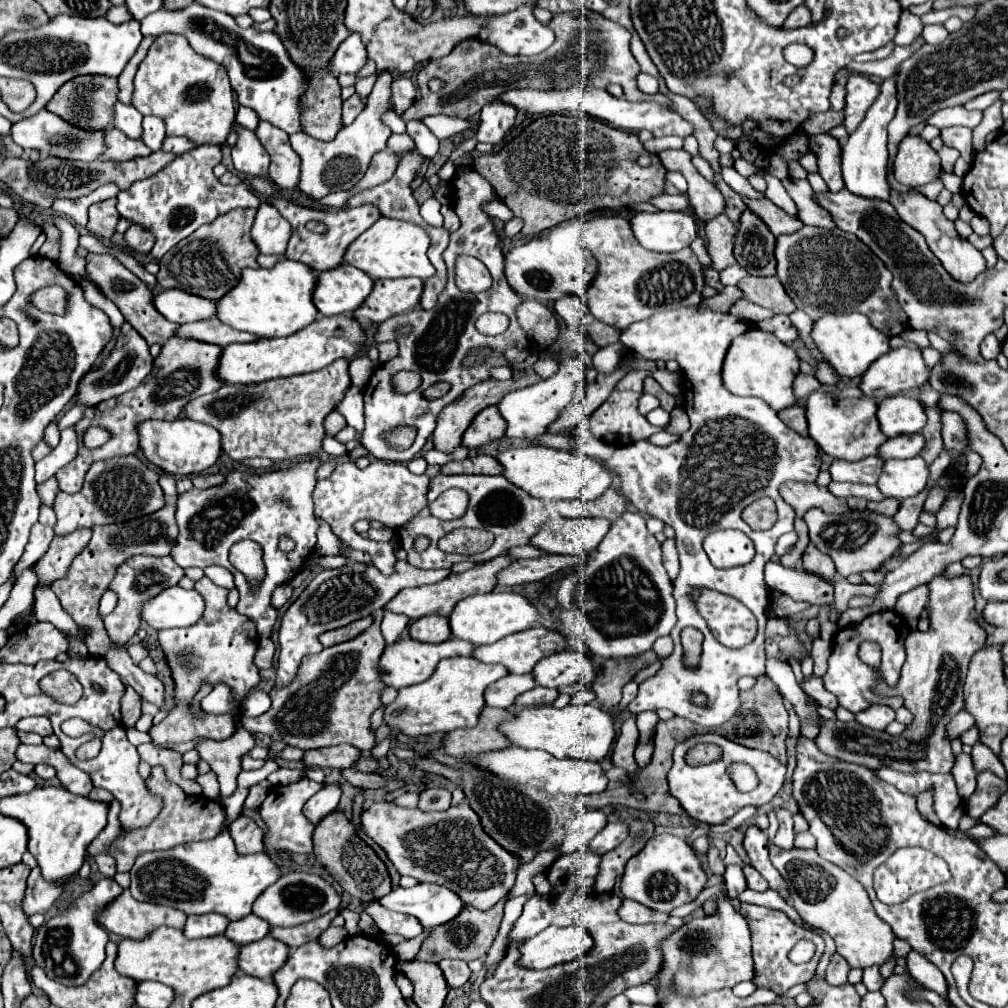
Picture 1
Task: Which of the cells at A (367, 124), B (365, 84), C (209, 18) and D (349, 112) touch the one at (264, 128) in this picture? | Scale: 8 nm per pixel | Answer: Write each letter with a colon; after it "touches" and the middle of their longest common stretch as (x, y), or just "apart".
A: touches (299, 159)
B: apart
C: touches (275, 126)
D: apart

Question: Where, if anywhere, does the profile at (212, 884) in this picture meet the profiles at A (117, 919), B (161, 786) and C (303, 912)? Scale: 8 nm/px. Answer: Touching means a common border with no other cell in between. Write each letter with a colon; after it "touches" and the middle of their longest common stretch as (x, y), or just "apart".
A: touches (156, 903)
B: touches (176, 847)
C: touches (256, 899)

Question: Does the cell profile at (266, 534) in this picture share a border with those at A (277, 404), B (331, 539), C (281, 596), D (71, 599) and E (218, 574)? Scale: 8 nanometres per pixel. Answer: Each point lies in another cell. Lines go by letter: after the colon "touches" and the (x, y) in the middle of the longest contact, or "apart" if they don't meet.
A: touches (308, 455)
B: touches (316, 534)
C: touches (272, 593)
D: touches (177, 527)
E: touches (224, 568)

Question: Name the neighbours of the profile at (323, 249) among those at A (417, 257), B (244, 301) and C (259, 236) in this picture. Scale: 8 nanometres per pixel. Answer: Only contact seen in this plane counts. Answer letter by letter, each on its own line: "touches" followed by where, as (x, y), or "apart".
A: touches (358, 236)
B: touches (301, 262)
C: touches (285, 219)

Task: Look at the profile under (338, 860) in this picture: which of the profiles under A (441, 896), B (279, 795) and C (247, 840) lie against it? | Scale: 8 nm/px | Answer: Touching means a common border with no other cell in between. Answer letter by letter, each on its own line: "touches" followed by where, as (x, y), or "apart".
A: touches (385, 894)
B: touches (312, 840)
C: apart

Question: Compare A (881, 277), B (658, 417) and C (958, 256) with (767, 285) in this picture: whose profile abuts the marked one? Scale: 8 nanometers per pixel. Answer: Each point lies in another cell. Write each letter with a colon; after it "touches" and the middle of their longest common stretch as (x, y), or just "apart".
A: touches (786, 291)
B: apart
C: apart

